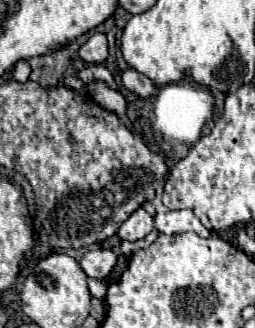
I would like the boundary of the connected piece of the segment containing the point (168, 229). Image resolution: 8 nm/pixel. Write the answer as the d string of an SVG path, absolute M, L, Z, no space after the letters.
M189 209L157 213L155 215L155 231L163 233L163 235L175 235L175 233L185 233L185 231L193 231L199 237L209 237L211 235L201 225L201 221L193 215L193 211L189 211Z

